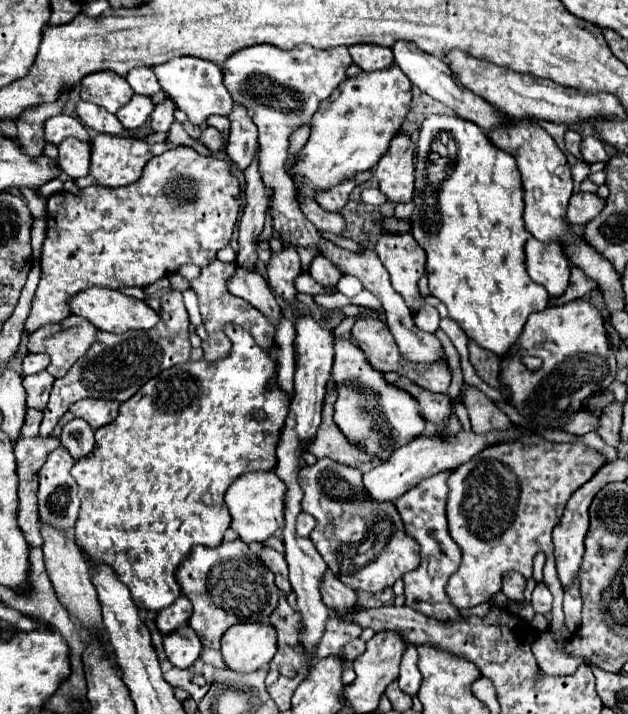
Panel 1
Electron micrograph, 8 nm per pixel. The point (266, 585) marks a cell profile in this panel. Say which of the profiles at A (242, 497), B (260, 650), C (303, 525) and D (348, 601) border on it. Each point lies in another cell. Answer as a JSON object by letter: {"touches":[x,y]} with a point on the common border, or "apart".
{"A":{"touches":[245,542]},"B":{"touches":[237,624]},"C":"apart","D":"apart"}

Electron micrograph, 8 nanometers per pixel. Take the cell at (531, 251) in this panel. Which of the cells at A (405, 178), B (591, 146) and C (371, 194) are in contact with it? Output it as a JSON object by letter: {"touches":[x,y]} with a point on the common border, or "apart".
{"A":"apart","B":"apart","C":"apart"}

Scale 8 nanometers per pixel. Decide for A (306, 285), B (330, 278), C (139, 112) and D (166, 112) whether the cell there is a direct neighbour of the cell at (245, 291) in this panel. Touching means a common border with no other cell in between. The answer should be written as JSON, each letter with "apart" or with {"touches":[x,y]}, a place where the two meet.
{"A":"apart","B":"apart","C":"apart","D":"apart"}

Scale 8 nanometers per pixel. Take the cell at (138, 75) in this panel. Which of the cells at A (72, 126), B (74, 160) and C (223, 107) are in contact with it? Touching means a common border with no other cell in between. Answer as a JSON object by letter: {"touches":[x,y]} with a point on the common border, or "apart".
{"A":"apart","B":"apart","C":{"touches":[156,78]}}

